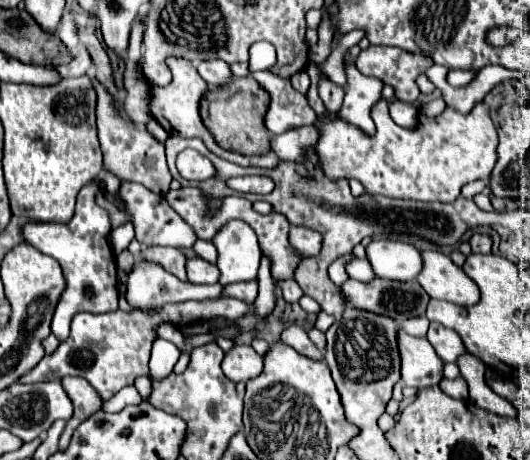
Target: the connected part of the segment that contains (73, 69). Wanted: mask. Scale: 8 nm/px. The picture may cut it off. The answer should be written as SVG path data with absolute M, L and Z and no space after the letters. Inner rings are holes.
M80 47L80 49L74 53L72 63L58 67L58 71L62 71L62 75L66 75L66 77L78 77L78 75L88 73L88 71L92 69L92 59L90 59L90 55L88 55L86 51L88 51L86 47Z

